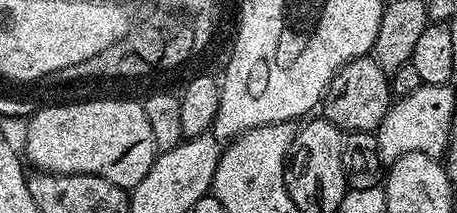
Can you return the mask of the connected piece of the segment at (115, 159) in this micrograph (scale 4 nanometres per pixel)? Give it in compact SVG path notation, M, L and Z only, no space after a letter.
M132 100L130 104L90 104L84 107L76 108L57 108L45 109L38 107L30 118L29 125L25 128L25 154L23 156L26 161L28 159L34 164L34 169L42 172L58 172L59 174L95 174L107 178L107 182L115 182L115 186L131 190L139 182L143 182L143 178L147 175L147 170L151 170L153 161L158 155L157 147L155 146L155 138L151 134L151 122L147 122L147 114L143 110L143 106L136 100Z

